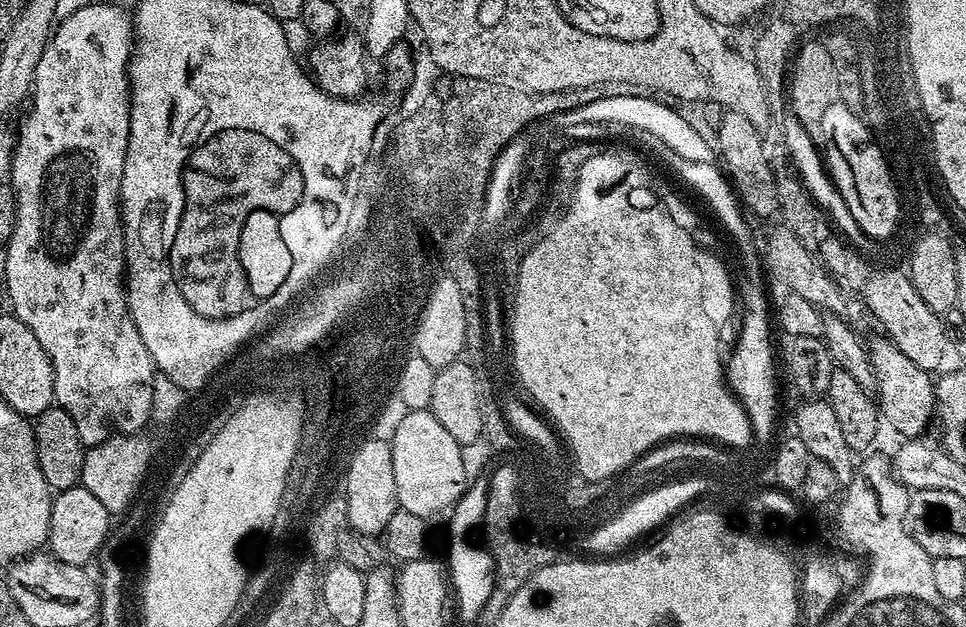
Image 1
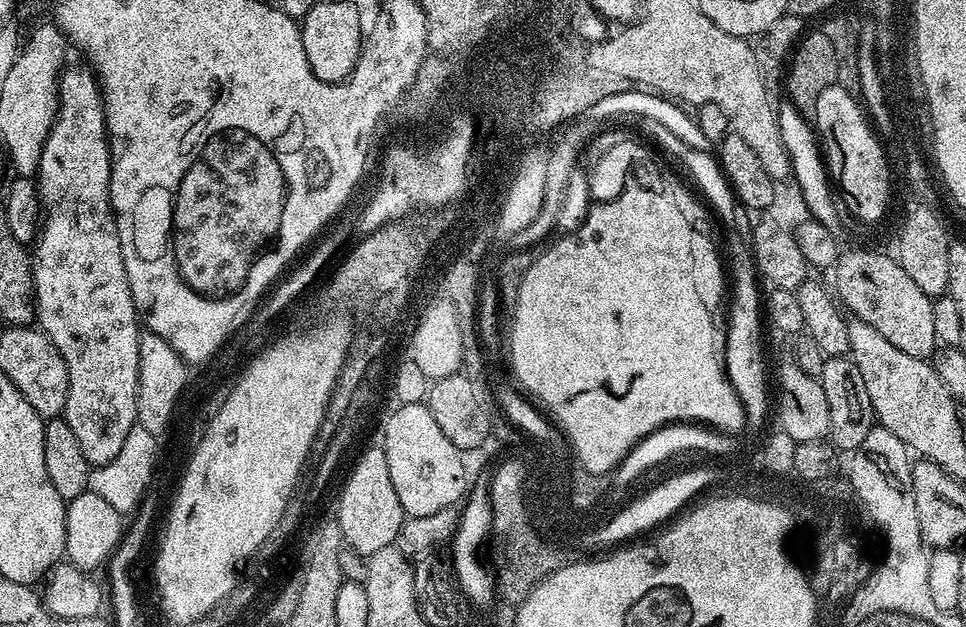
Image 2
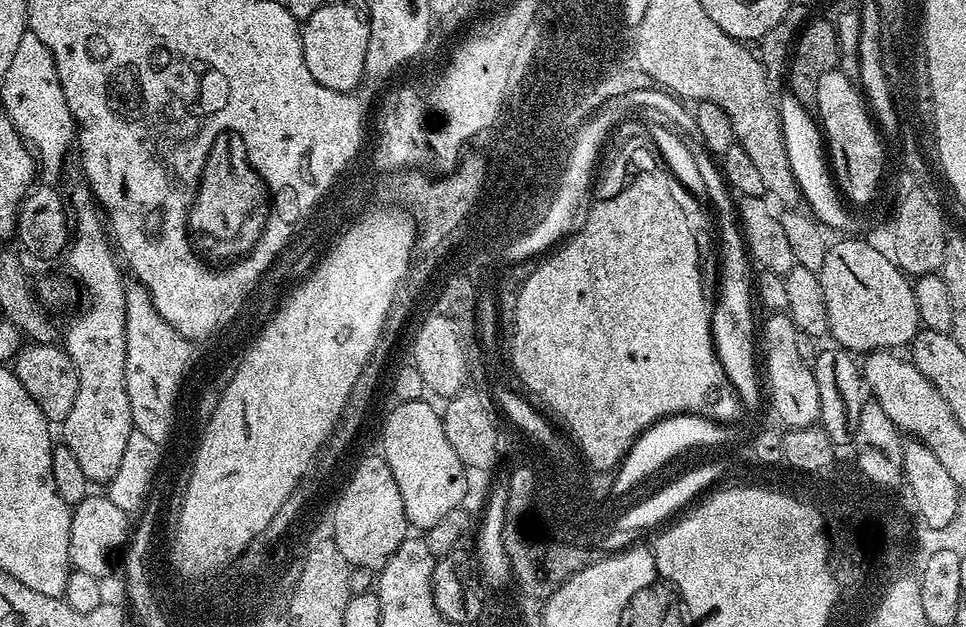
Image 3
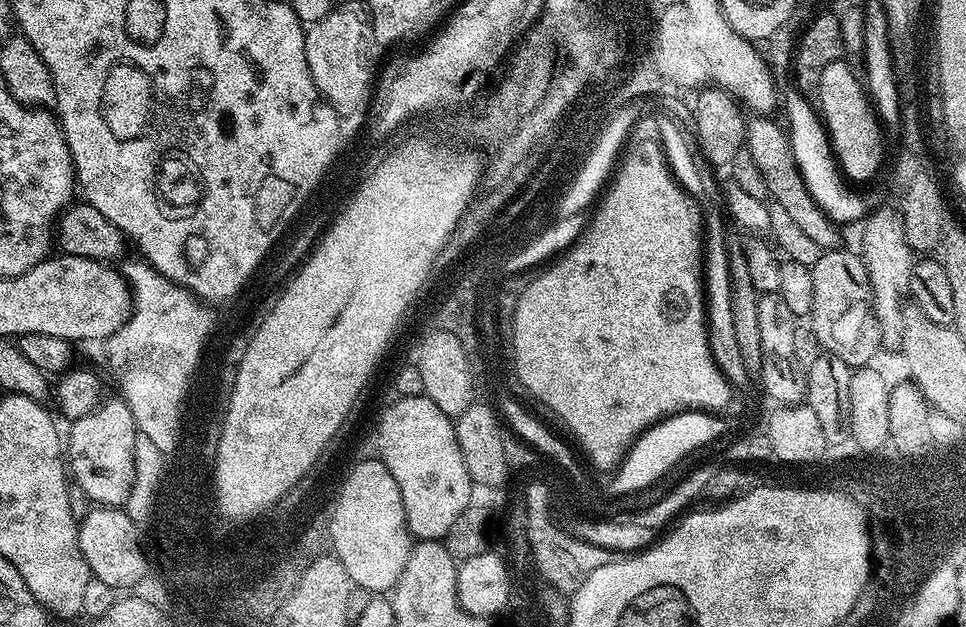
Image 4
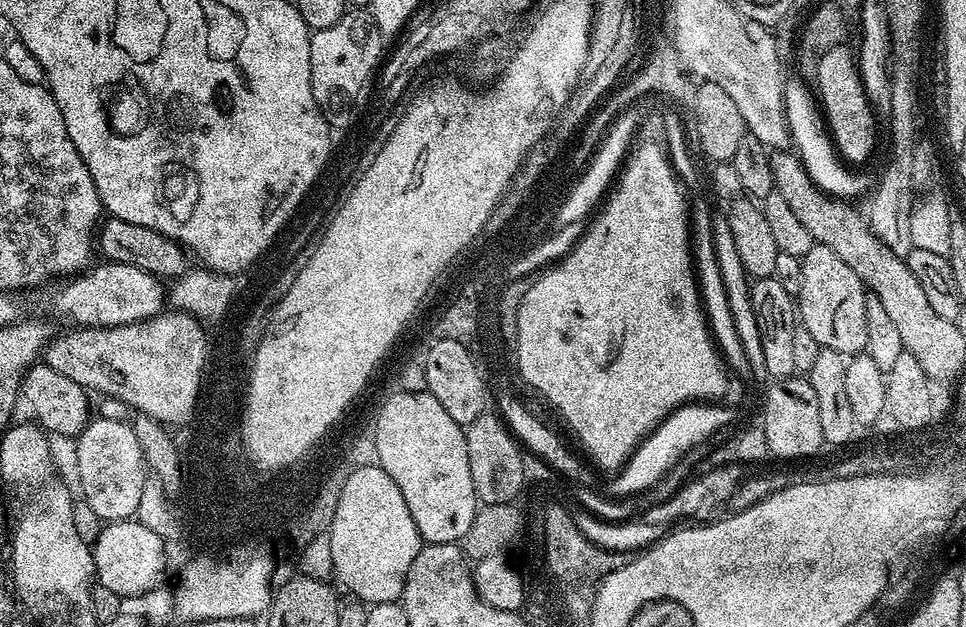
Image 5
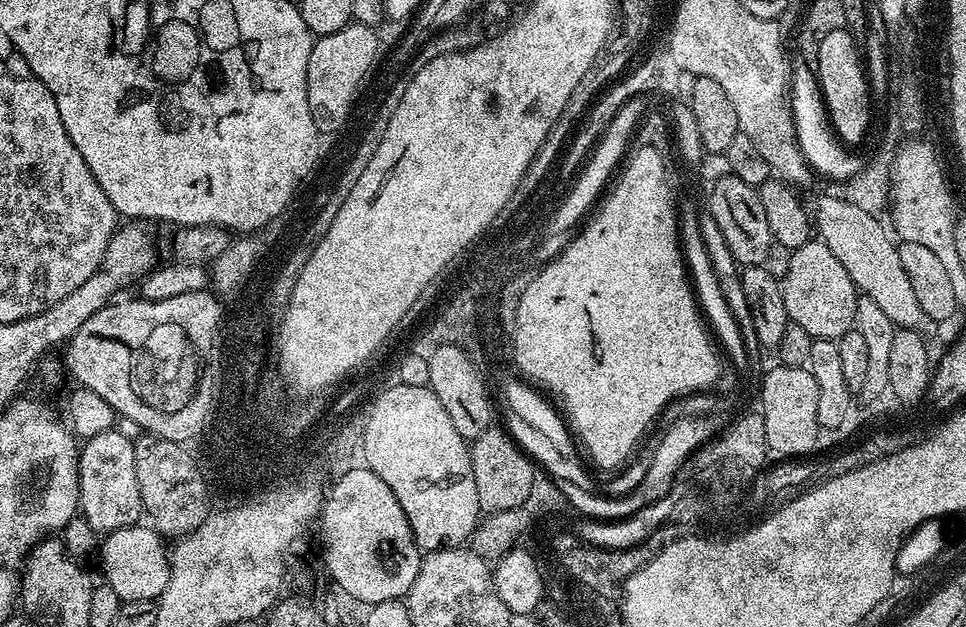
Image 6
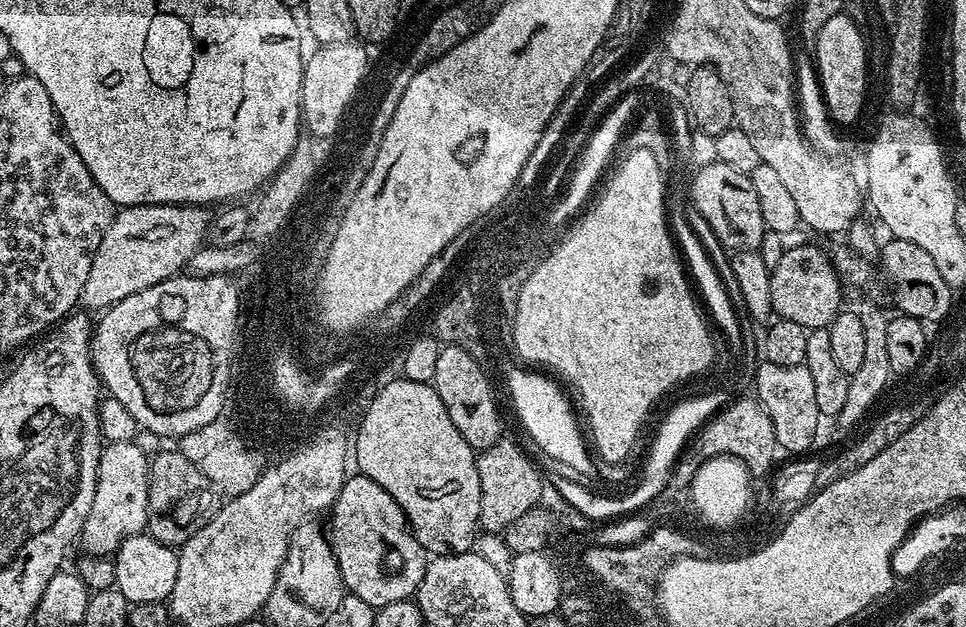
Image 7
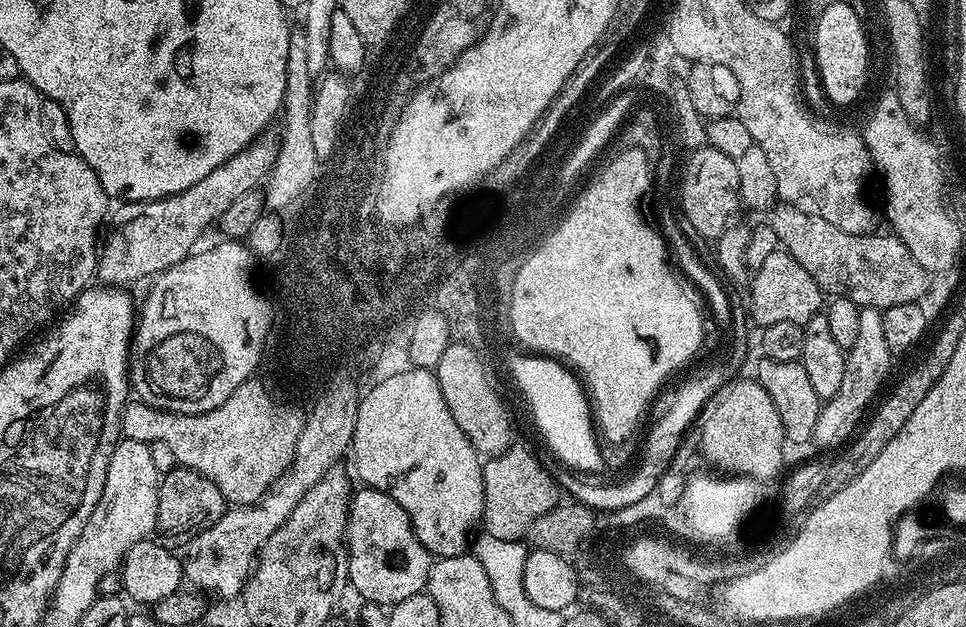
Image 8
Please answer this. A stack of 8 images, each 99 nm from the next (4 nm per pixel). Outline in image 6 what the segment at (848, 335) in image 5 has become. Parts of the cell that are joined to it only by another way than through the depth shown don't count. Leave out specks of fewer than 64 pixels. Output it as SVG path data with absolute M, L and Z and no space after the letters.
M818 238L808 239L804 245L792 249L790 266L780 281L780 289L789 321L802 326L806 334L818 340L839 341L841 336L853 331L858 299L856 287L842 262L834 258L830 246Z

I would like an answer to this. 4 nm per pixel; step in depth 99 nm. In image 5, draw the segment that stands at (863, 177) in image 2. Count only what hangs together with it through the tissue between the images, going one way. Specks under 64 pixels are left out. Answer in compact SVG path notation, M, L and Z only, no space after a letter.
M839 44L822 54L822 62L818 62L818 74L814 81L818 104L836 152L852 166L863 165L860 163L871 154L872 147L876 144L876 120L868 116L871 112L873 114L874 108L871 103L868 105L868 92L864 89L864 82L866 80L861 75L853 49L851 52L848 46Z

